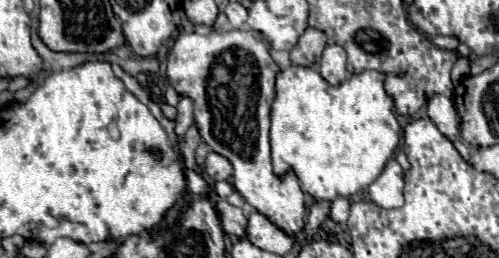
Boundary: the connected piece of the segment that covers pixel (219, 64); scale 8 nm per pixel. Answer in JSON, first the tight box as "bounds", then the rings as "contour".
{"bounds":[166,31,306,235],"contour":[[[210,31],[208,35],[182,33],[168,53],[166,75],[178,95],[190,97],[194,101],[194,123],[204,143],[214,153],[226,157],[232,163],[234,167],[232,179],[236,191],[258,213],[266,215],[278,229],[282,229],[288,235],[294,235],[304,227],[306,217],[304,193],[300,191],[296,175],[288,173],[284,177],[276,177],[272,173],[272,159],[270,159],[268,129],[270,129],[270,105],[274,99],[276,71],[278,65],[274,63],[268,45],[254,31]]]}

